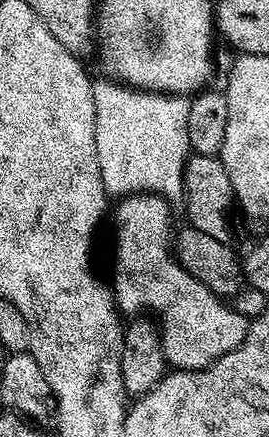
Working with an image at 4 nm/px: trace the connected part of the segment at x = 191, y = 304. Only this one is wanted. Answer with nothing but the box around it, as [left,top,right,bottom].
[111,193,250,370]

